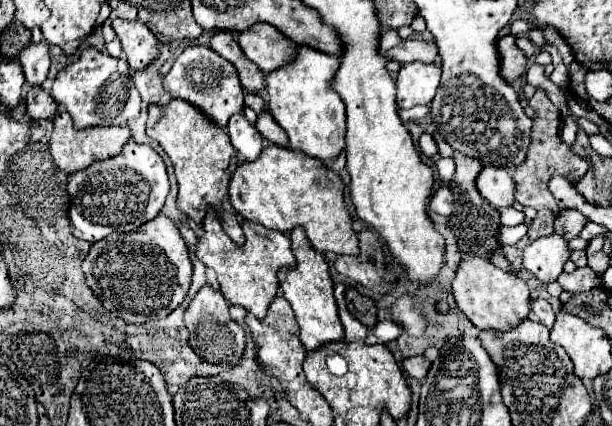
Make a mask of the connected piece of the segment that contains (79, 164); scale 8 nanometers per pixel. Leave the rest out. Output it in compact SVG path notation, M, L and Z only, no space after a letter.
M60 110L56 116L54 116L54 132L50 136L50 152L52 152L52 158L56 162L56 166L60 170L64 170L66 174L74 174L78 170L84 170L86 166L90 166L92 162L96 160L106 160L106 158L112 158L116 154L120 154L122 146L128 142L130 138L130 130L128 128L102 128L102 126L92 126L88 130L74 130L72 126L72 118L68 112Z

